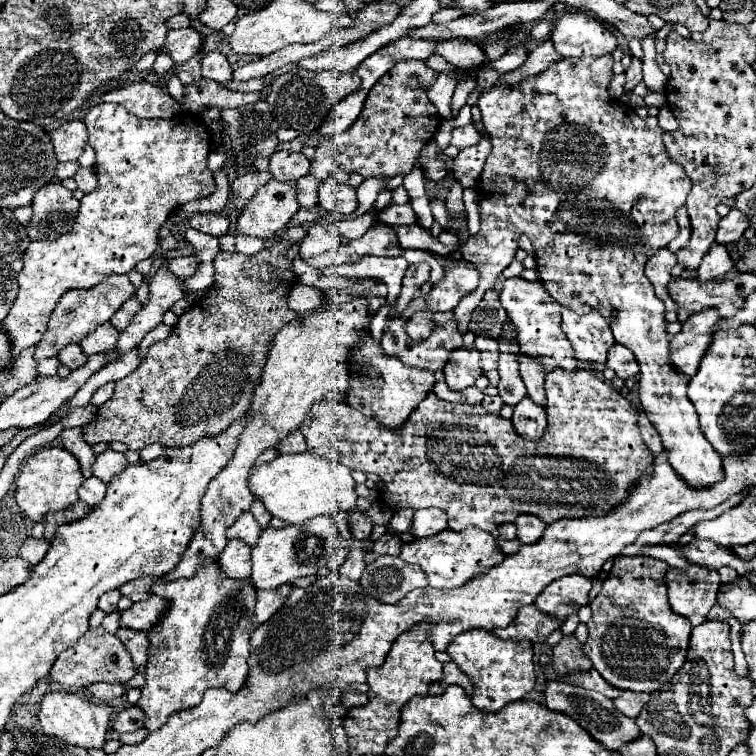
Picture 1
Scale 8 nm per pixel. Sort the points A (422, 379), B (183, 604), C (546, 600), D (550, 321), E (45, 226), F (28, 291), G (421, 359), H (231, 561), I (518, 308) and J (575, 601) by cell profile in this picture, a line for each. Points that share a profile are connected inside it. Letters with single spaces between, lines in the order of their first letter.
A
B
C J
D I
E
F
G
H

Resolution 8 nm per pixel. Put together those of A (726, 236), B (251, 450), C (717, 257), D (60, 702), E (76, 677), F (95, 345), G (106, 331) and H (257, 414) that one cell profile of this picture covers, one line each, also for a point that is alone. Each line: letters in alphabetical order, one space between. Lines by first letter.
A
B H
C
D
E
F G

